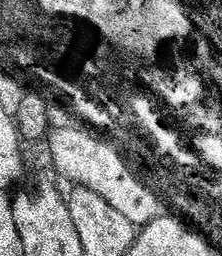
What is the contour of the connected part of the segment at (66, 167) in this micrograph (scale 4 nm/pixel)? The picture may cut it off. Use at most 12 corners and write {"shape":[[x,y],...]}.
{"shape":[[53,129],[46,146],[73,183],[143,228],[165,217],[107,146]]}

